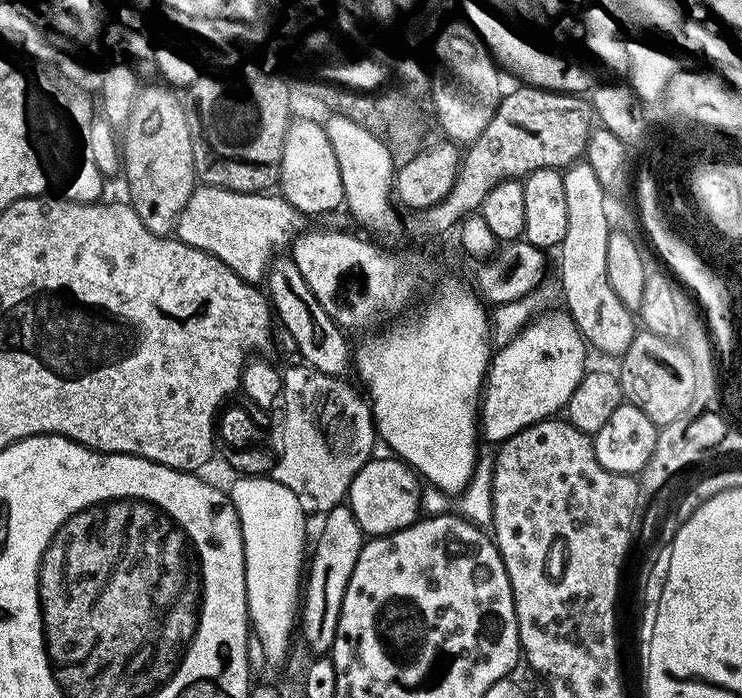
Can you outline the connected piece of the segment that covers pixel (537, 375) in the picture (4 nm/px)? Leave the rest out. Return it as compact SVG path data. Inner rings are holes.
M540 314L529 322L508 344L503 345L491 357L488 374L480 397L478 409L478 428L492 446L499 446L514 434L526 430L526 426L537 424L539 420L547 420L563 413L570 402L570 394L578 390L578 382L582 382L586 365L584 365L584 348L586 341L576 329L572 317L567 314Z

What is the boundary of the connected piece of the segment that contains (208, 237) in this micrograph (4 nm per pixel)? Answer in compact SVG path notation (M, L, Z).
M208 184L205 188L197 186L193 190L177 220L175 239L191 248L209 252L224 265L230 266L244 281L261 283L274 262L274 250L287 249L305 229L306 218L278 194L270 196L219 187Z

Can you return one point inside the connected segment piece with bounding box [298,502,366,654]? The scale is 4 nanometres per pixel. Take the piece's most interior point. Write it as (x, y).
(341, 541)

